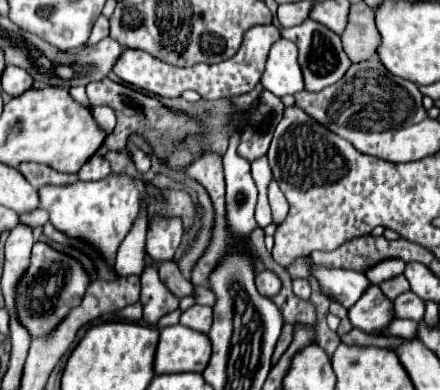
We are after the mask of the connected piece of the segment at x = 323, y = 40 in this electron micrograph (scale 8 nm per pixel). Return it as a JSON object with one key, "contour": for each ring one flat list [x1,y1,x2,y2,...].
{"contour":[[306,19,304,23,282,31,282,37,288,41,294,41,298,47,298,63,304,75,304,89,308,91,320,91,336,83,340,77,344,77,344,73,352,65,342,51,340,37,334,31,328,31,328,27,324,27,322,23,316,23,312,19]]}

